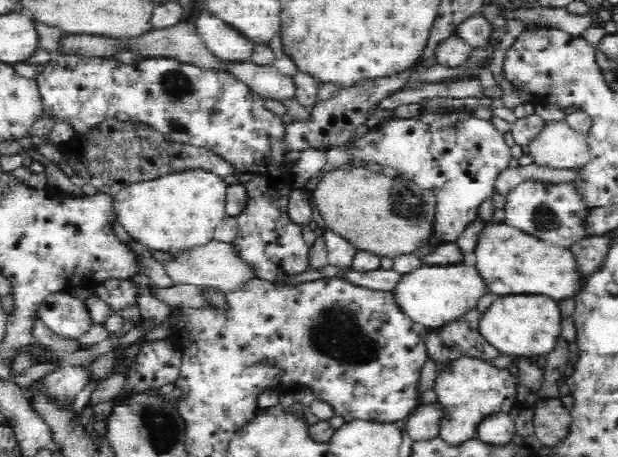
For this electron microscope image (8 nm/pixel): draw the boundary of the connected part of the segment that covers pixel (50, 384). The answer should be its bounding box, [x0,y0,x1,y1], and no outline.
[41,365,93,406]

